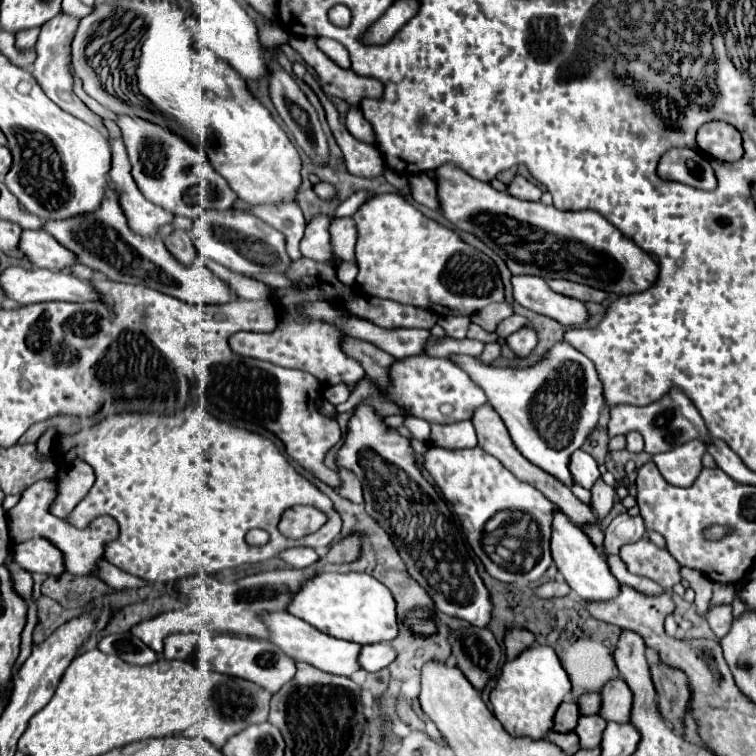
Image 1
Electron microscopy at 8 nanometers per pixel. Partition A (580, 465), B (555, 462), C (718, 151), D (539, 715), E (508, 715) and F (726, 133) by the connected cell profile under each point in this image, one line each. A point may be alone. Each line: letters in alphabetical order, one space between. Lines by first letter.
A
B
C F
D E

